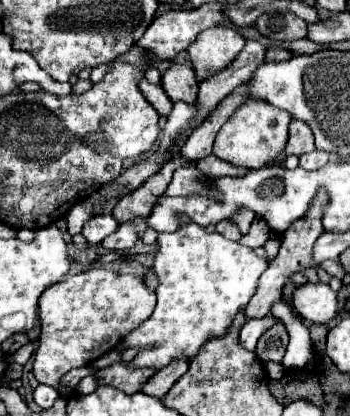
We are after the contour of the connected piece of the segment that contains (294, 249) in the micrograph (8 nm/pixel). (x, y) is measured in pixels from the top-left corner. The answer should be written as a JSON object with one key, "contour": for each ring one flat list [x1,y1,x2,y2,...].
{"contour":[[318,189,314,201,312,201,312,207,308,209,308,213,304,217,300,217,298,221,294,221,290,225,290,229,286,229,284,233,284,239,282,239,282,247,279,249,278,257,268,265,268,269,262,273,260,277,260,287,256,291,256,295,250,299,250,303,246,305,244,309,244,315,246,319,260,319,260,317,266,317,270,313,270,307,274,301,280,299,280,293,282,293,282,287,288,279,288,275,304,269,304,267,314,267,314,259,312,259,312,247,316,243,316,239,324,233,324,227,322,227,322,211,328,203,328,193,324,189]]}

